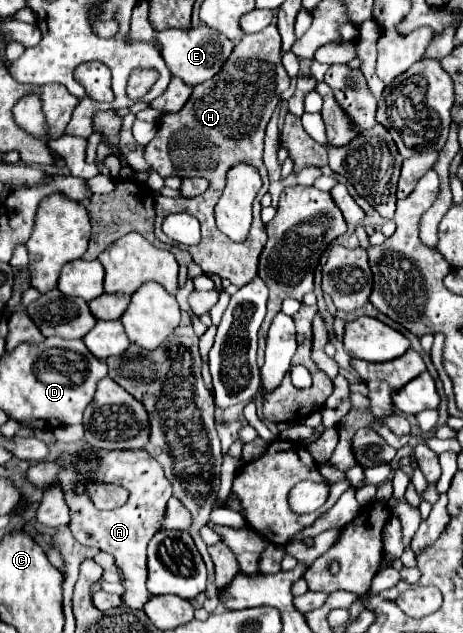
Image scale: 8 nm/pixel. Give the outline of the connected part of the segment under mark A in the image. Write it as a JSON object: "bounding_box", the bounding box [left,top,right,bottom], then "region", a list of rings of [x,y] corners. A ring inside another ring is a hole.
{"bounding_box":[56,451,172,609],"region":[[[106,451],[106,453],[98,453],[94,457],[94,469],[92,471],[86,471],[86,475],[90,477],[88,481],[82,477],[82,473],[78,471],[78,465],[86,461],[82,455],[78,453],[62,453],[58,455],[56,463],[60,465],[60,471],[58,471],[58,479],[60,479],[60,485],[62,485],[62,491],[64,491],[64,497],[66,497],[66,503],[70,507],[70,531],[74,535],[74,539],[82,545],[90,545],[90,547],[98,547],[102,551],[108,551],[114,555],[116,559],[116,567],[118,567],[118,573],[122,577],[122,585],[124,585],[124,593],[122,593],[122,603],[130,609],[142,609],[144,603],[150,599],[150,593],[146,589],[146,547],[150,543],[150,539],[154,537],[154,533],[158,531],[158,525],[160,525],[160,519],[164,515],[164,509],[166,509],[166,503],[168,499],[172,497],[172,485],[170,481],[166,479],[162,467],[146,453],[146,451]],[[94,483],[94,485],[122,485],[128,489],[130,497],[126,501],[126,505],[118,507],[118,509],[112,509],[112,511],[100,511],[94,507],[94,503],[90,501],[90,495],[86,491],[86,487]],[[76,485],[82,485],[84,491],[78,491]]]}

